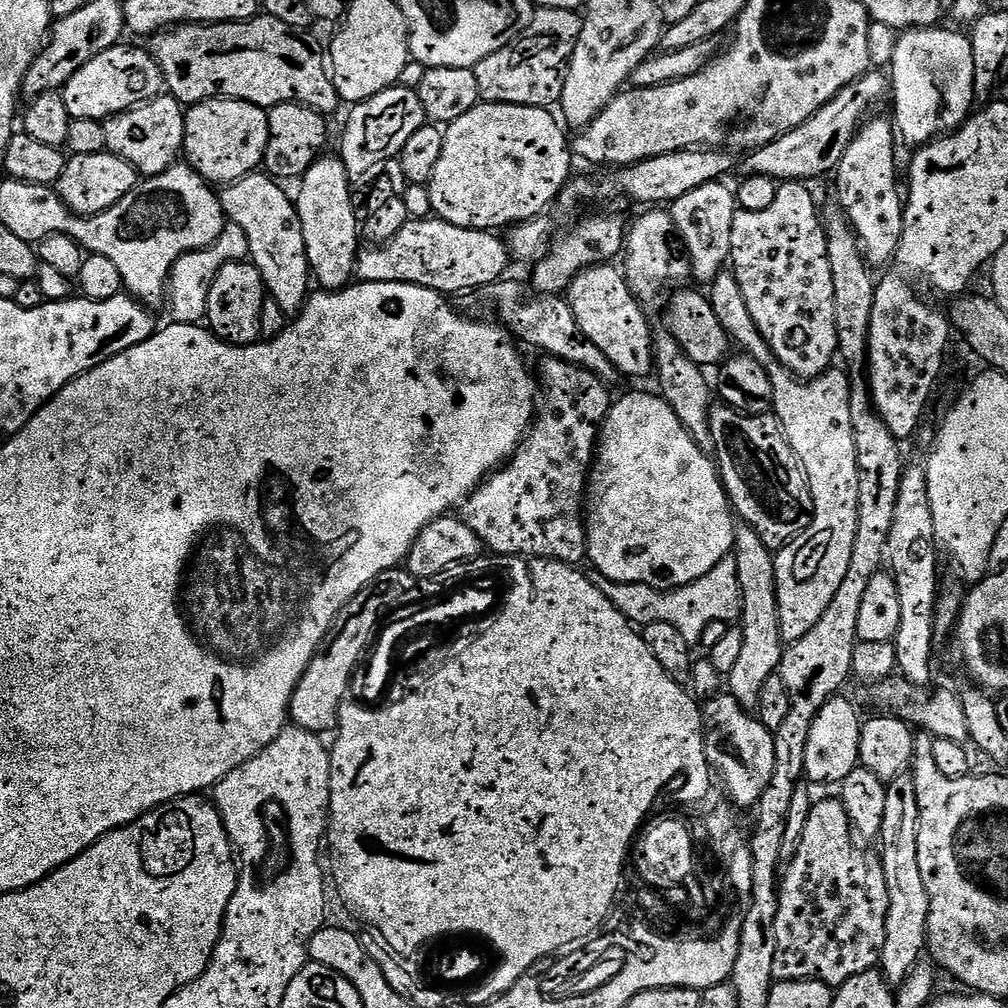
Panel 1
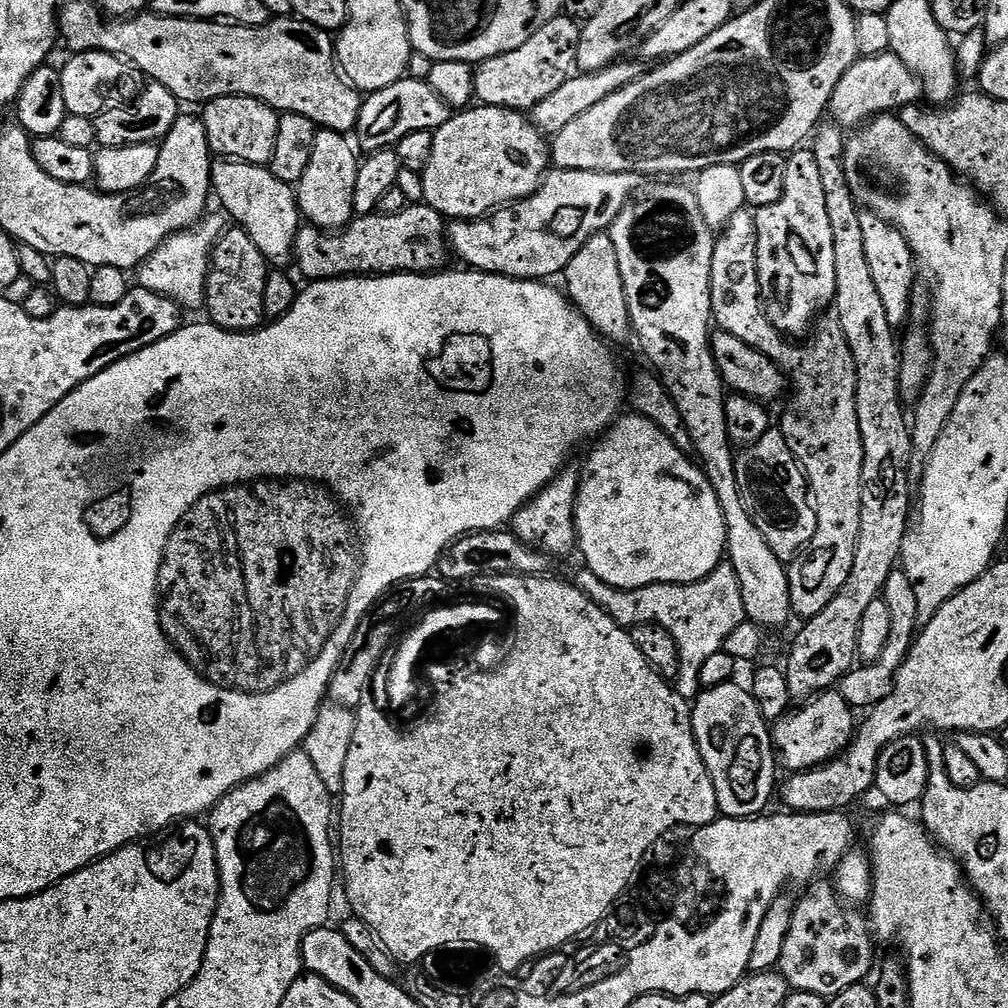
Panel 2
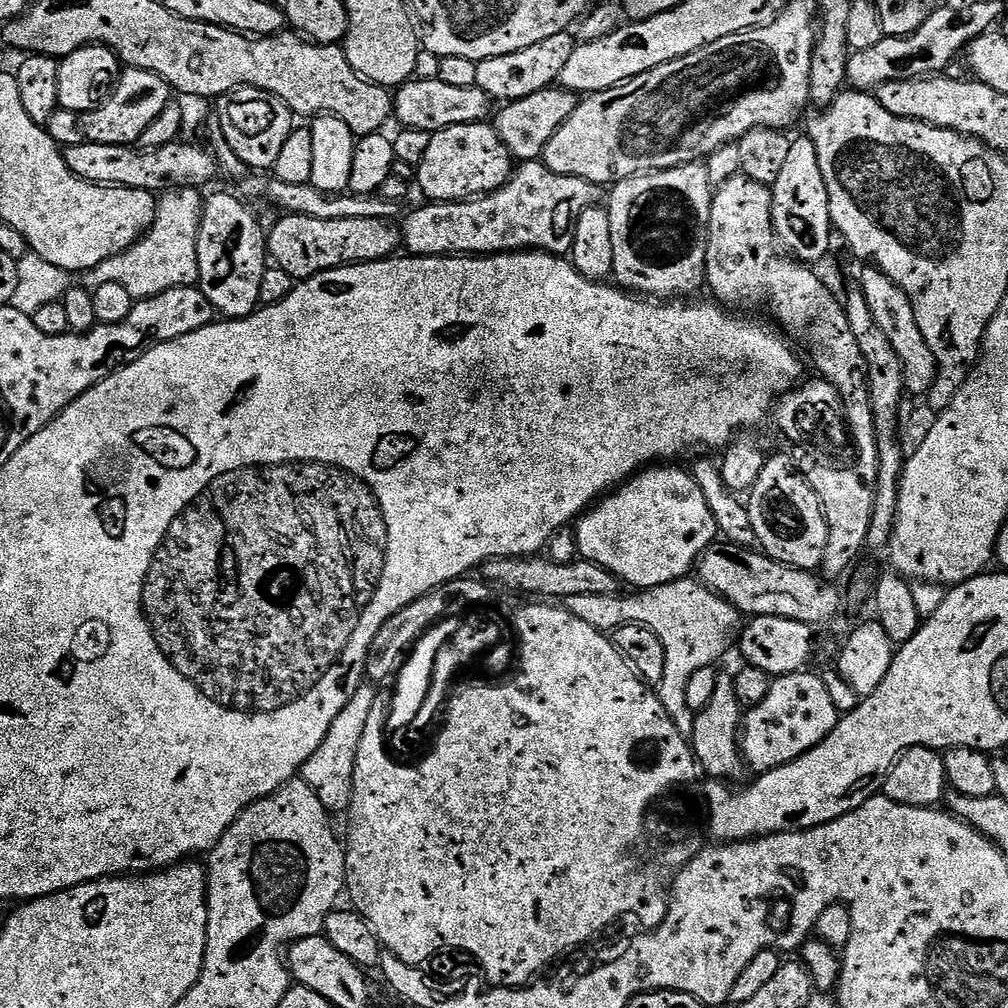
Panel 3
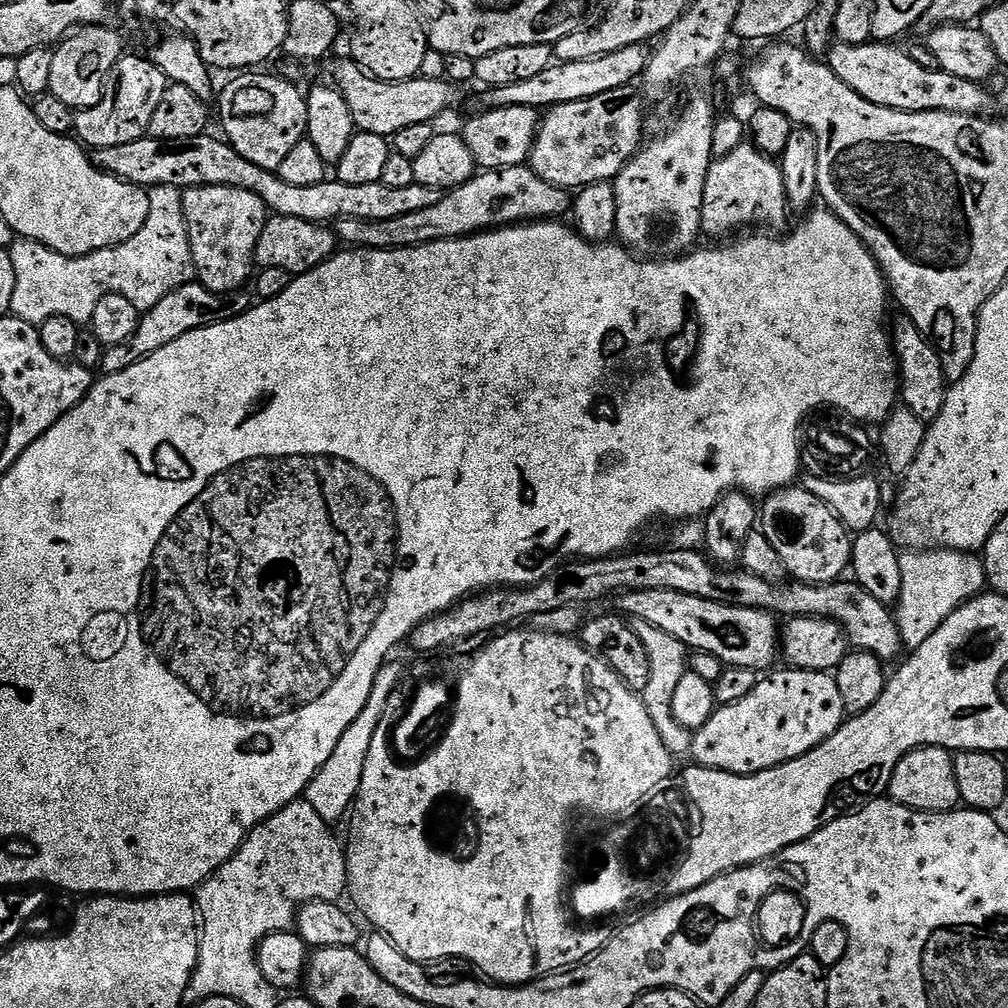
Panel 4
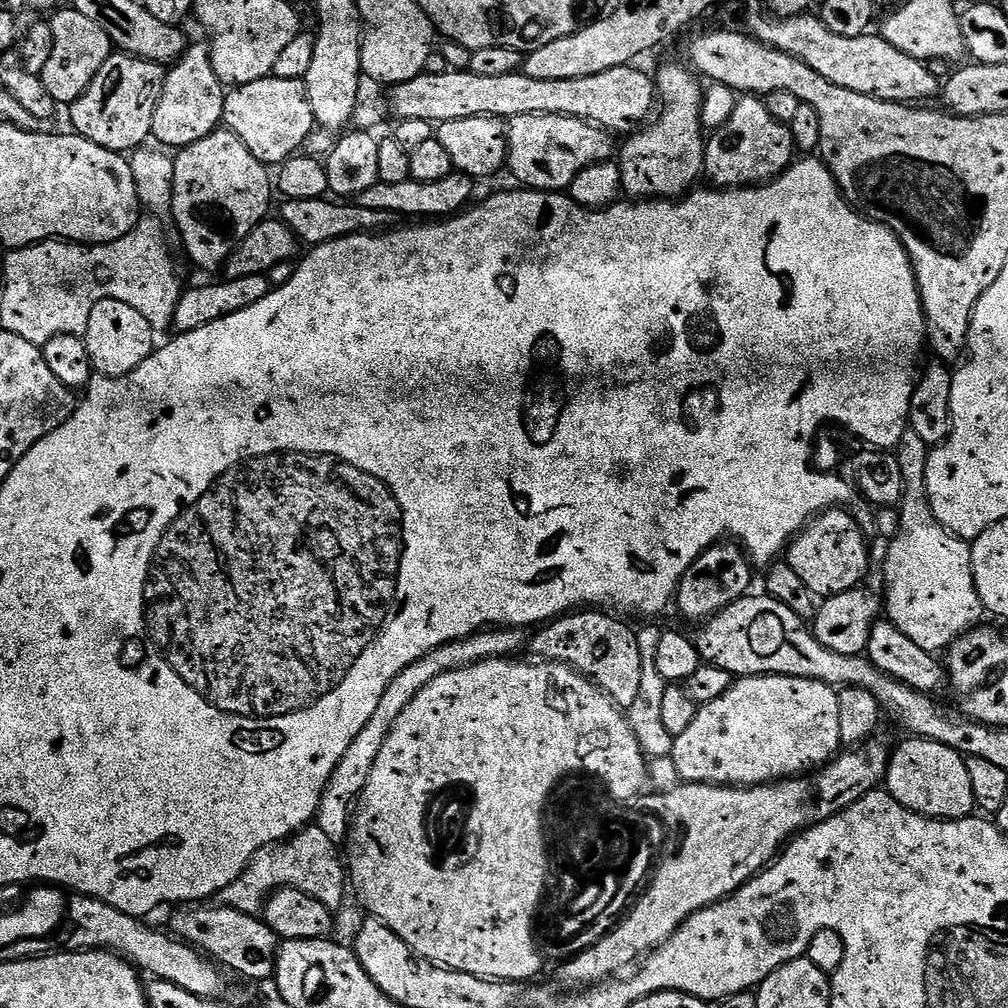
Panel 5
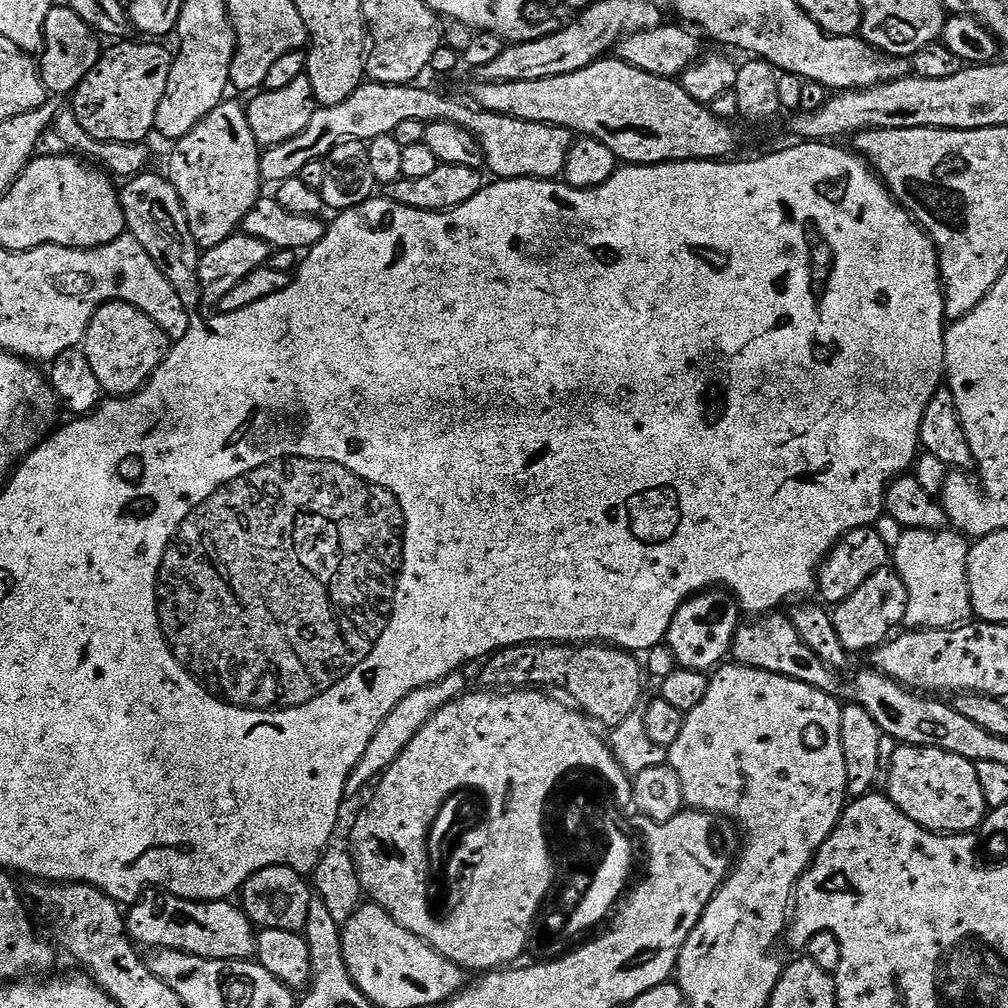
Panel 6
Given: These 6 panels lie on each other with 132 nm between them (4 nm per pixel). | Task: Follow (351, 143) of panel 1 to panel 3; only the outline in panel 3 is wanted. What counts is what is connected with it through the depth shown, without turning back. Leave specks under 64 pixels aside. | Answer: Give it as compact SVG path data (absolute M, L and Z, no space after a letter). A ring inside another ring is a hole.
M415 78L408 81L407 84L401 84L398 91L394 96L394 116L398 121L401 120L401 125L404 128L413 128L414 130L422 130L423 132L443 132L444 129L449 128L450 126L462 126L463 124L478 124L489 119L490 113L493 111L494 102L491 100L481 88L477 88L476 86L449 86L447 82L442 82L441 80L417 80Z

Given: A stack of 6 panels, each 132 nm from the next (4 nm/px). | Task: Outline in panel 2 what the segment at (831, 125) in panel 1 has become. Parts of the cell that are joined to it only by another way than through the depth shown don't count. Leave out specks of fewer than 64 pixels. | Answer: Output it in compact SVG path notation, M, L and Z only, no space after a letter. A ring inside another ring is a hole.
M891 50L877 56L866 56L854 62L834 86L830 116L844 130L856 130L878 116L899 113L901 108L920 104L924 84Z

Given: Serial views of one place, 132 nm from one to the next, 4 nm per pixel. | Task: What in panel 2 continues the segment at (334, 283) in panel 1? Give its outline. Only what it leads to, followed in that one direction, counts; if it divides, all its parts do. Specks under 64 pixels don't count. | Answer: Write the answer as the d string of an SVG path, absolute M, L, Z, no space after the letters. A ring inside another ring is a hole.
M317 131L310 166L306 166L306 174L296 188L301 217L313 228L343 230L354 218L354 182L359 169L357 149L345 133Z

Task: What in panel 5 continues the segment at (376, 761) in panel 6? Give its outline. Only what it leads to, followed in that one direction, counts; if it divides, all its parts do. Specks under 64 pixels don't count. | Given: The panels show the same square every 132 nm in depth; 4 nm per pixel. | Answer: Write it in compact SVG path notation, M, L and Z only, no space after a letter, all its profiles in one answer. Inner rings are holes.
M493 626L485 628L483 632L476 632L473 636L446 642L441 648L430 650L428 656L418 658L418 662L406 666L406 670L402 670L402 674L398 674L398 678L394 678L394 682L390 682L386 694L382 694L374 715L370 717L370 722L366 722L366 726L362 726L362 734L358 734L358 738L354 738L354 742L350 742L346 754L342 754L342 762L338 762L334 774L330 774L330 782L326 782L326 790L322 794L320 811L316 813L315 827L320 828L322 834L326 834L326 838L330 838L330 842L334 842L337 846L343 845L347 841L348 829L354 815L354 805L359 801L360 791L366 786L366 778L370 778L370 770L374 770L374 760L382 751L382 742L386 742L386 738L390 734L394 722L398 722L398 716L402 714L402 710L406 710L406 706L410 706L410 702L414 702L416 695L430 681L450 670L465 668L483 660L519 657L520 651L523 653L527 649L529 639L529 629Z

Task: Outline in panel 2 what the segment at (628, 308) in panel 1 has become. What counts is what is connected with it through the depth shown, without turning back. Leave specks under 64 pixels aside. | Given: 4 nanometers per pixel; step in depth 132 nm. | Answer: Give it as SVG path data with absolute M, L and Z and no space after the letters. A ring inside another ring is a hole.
M608 232L594 234L582 245L578 254L574 254L574 258L570 258L570 262L564 268L563 280L563 287L572 305L586 317L592 329L603 336L605 341L624 340L633 335L630 310L626 306L626 286L622 286L622 270L618 270L618 253L614 251L614 242Z

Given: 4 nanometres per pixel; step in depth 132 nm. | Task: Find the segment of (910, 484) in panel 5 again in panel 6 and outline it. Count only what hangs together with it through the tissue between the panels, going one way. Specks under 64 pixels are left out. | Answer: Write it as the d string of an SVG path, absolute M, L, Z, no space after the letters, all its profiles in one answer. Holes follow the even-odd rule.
M905 529L892 548L892 564L906 583L907 610L903 625L918 628L952 628L973 617L968 584L969 541L954 530Z

